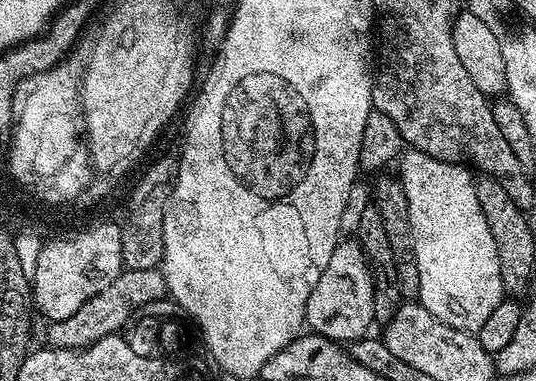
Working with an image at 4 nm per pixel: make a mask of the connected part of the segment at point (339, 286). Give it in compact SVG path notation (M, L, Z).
M338 242L331 253L331 261L327 261L327 269L323 269L323 277L319 277L315 289L311 289L311 297L307 297L304 326L312 334L322 335L334 341L356 341L362 338L368 332L365 330L375 323L373 280L373 272L369 269L360 243Z

